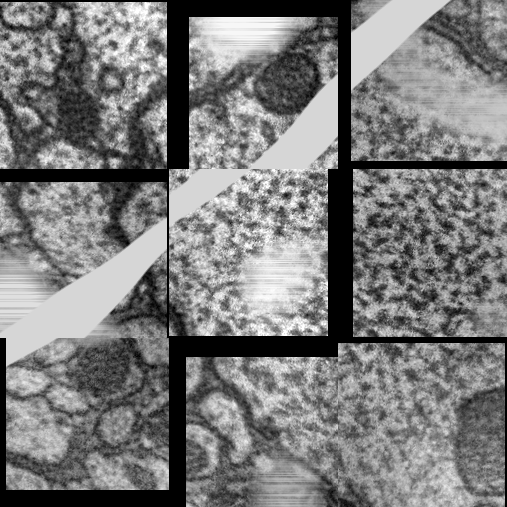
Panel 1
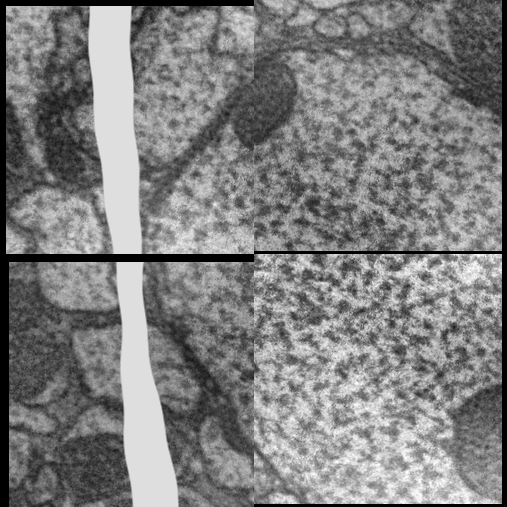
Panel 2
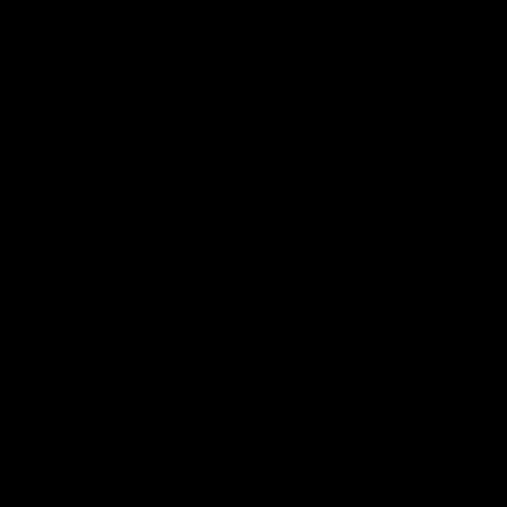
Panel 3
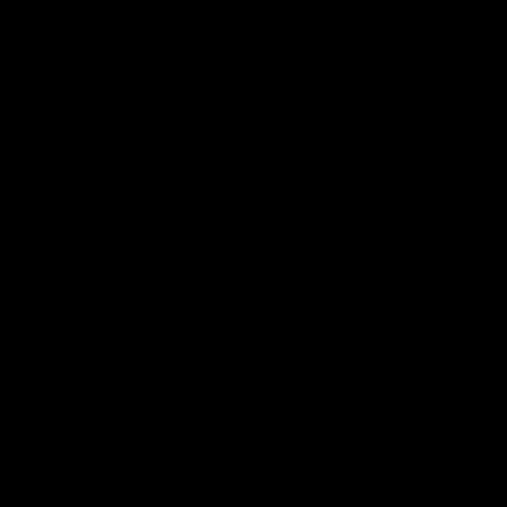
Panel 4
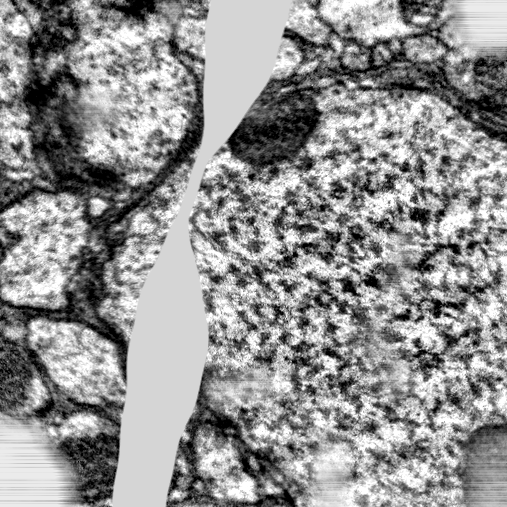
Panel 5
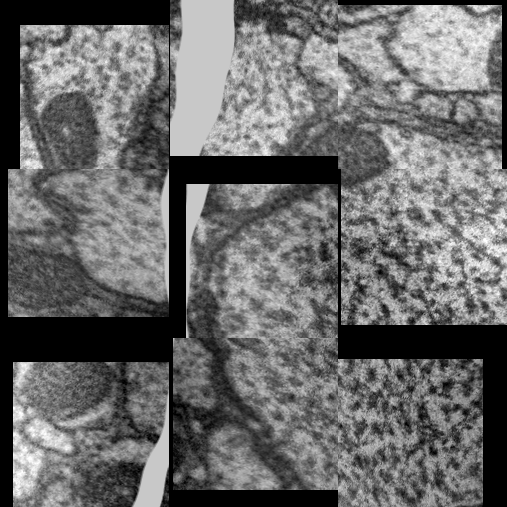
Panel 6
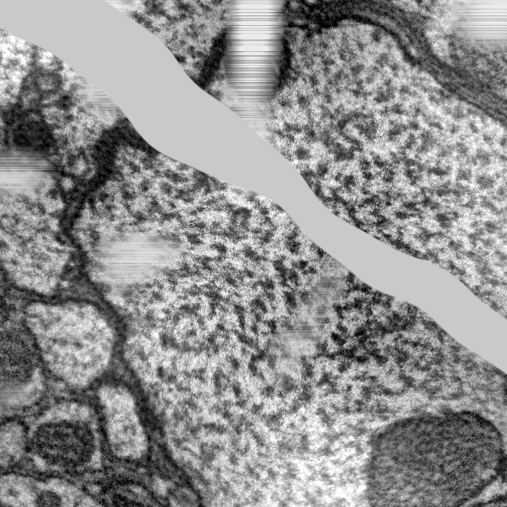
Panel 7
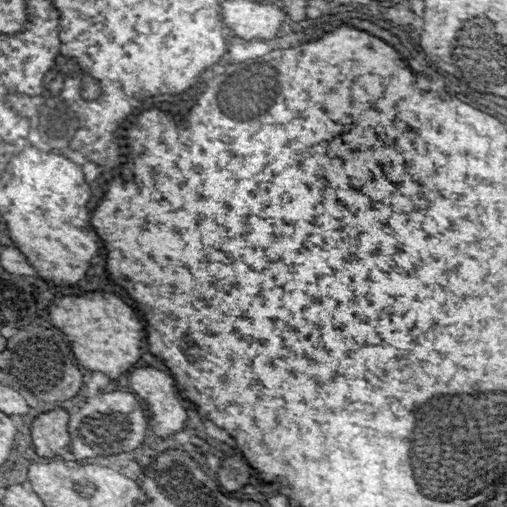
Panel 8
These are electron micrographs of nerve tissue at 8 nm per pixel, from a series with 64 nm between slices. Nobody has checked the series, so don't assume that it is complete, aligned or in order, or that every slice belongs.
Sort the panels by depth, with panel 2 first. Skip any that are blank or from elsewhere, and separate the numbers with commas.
2, 6, 5, 7, 8, 1

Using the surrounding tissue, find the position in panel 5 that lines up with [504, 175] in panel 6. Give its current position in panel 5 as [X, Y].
[417, 133]

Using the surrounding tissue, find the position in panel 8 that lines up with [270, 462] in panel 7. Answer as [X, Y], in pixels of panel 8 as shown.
[321, 427]

